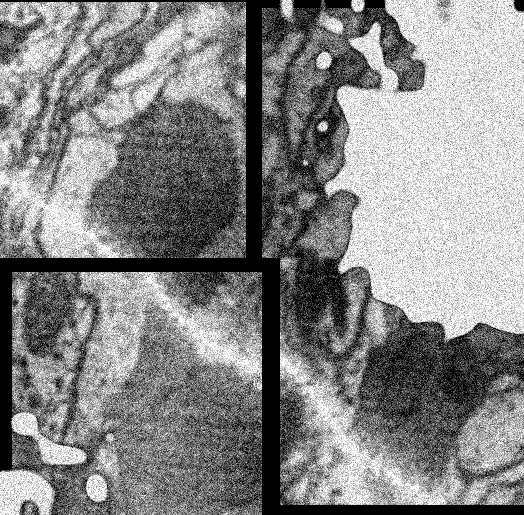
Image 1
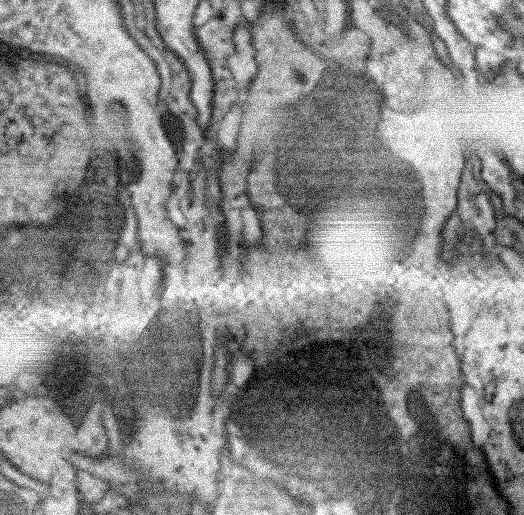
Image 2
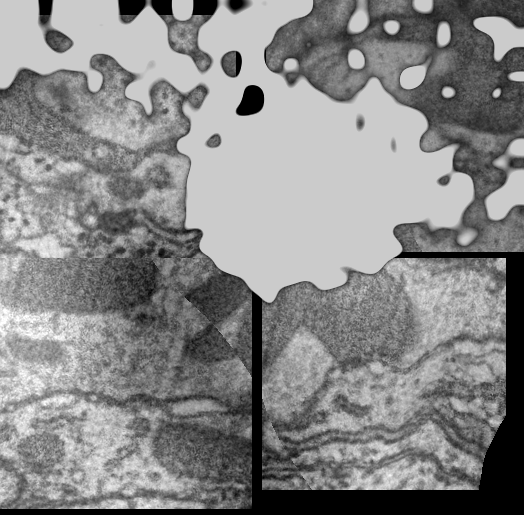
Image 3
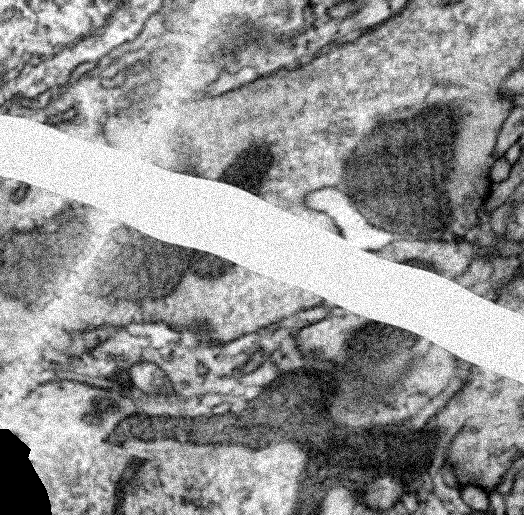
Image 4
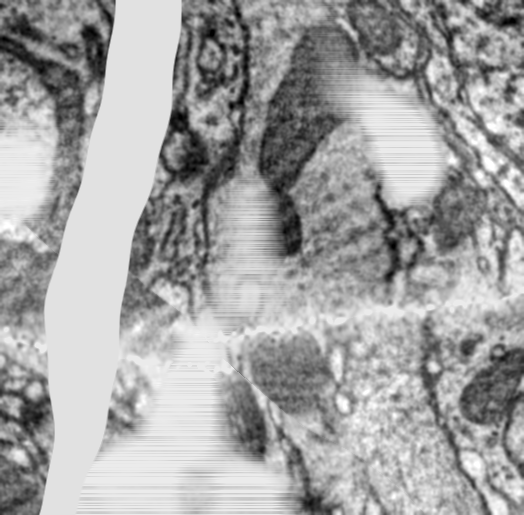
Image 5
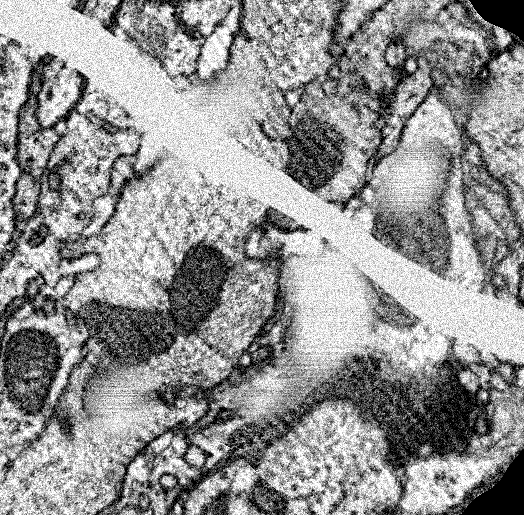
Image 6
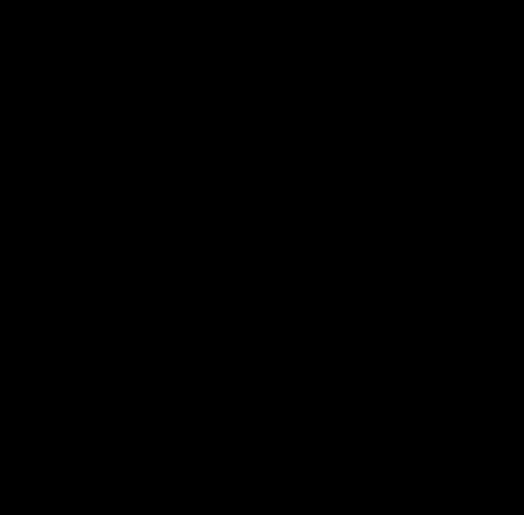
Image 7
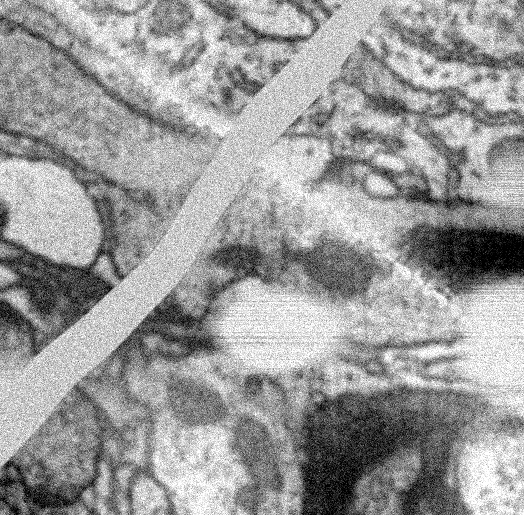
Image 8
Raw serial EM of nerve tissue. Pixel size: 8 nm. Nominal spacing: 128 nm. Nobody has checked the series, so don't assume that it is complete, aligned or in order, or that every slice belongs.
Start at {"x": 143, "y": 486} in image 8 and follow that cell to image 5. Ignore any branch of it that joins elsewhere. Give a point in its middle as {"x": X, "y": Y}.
{"x": 12, "y": 406}

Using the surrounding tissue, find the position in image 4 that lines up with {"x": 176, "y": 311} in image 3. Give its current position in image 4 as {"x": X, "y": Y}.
{"x": 318, "y": 144}

